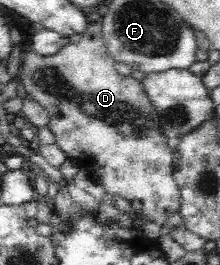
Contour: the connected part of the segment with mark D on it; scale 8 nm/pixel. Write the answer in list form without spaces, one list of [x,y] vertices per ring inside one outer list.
[[[102,21],[89,22],[82,32],[82,37],[79,42],[69,42],[64,44],[59,52],[56,52],[53,56],[41,56],[34,50],[27,50],[24,52],[21,60],[21,73],[17,76],[20,82],[23,83],[28,96],[32,96],[37,100],[39,104],[43,105],[48,115],[48,128],[53,132],[55,136],[55,143],[67,153],[67,157],[75,162],[77,168],[84,167],[92,172],[92,177],[98,183],[103,185],[105,191],[110,193],[116,193],[119,197],[130,200],[130,204],[135,207],[137,214],[140,217],[147,214],[153,221],[156,221],[159,225],[163,225],[167,219],[167,214],[173,213],[180,208],[181,202],[181,188],[177,185],[175,178],[173,177],[173,153],[167,149],[162,129],[160,126],[159,116],[152,108],[151,102],[148,100],[143,87],[141,87],[141,81],[134,80],[131,75],[124,76],[119,74],[113,65],[116,60],[111,56],[108,51],[108,47],[104,43]]]

